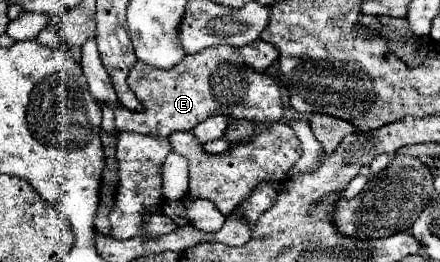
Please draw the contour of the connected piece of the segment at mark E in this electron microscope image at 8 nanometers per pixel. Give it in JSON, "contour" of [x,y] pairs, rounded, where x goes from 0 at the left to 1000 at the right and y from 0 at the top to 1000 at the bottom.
{"contour":[[[495,176],[495,183],[464,183],[459,198],[427,206],[405,252],[391,267],[359,267],[345,252],[332,252],[327,237],[309,237],[305,267],[291,290],[295,344],[314,366],[314,382],[327,397],[327,427],[295,427],[291,412],[259,420],[264,443],[264,496],[286,504],[318,504],[332,519],[386,519],[386,504],[400,496],[436,496],[445,473],[468,458],[486,435],[514,435],[523,450],[559,450],[573,466],[618,466],[636,458],[641,397],[636,397],[636,336],[632,313],[618,290],[605,290],[595,275],[577,275],[555,244],[555,229],[536,206],[523,176]]]}

